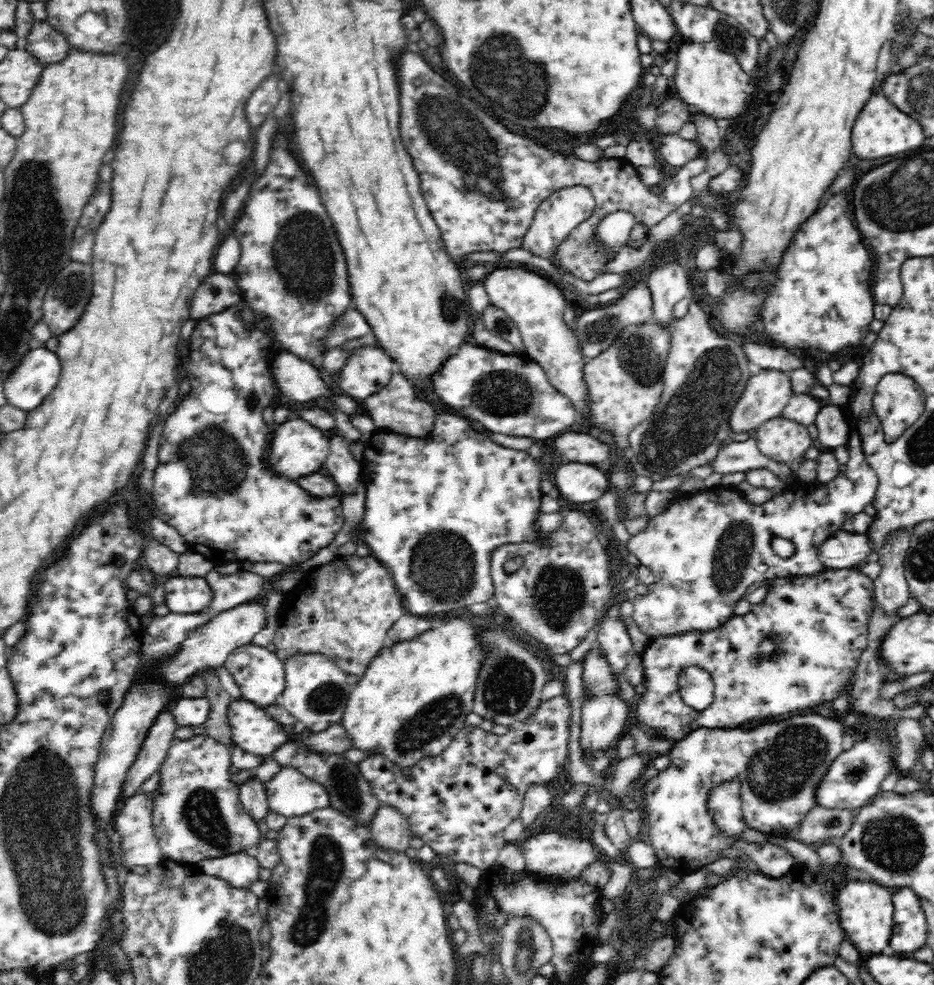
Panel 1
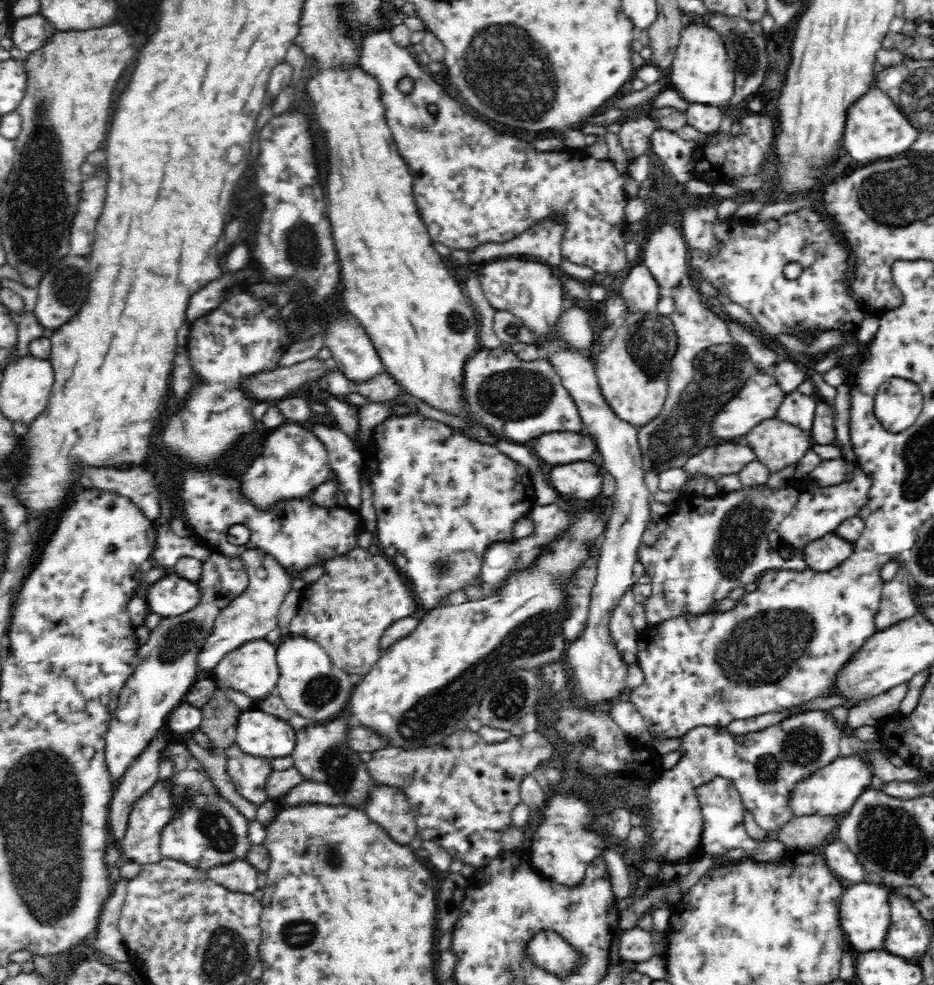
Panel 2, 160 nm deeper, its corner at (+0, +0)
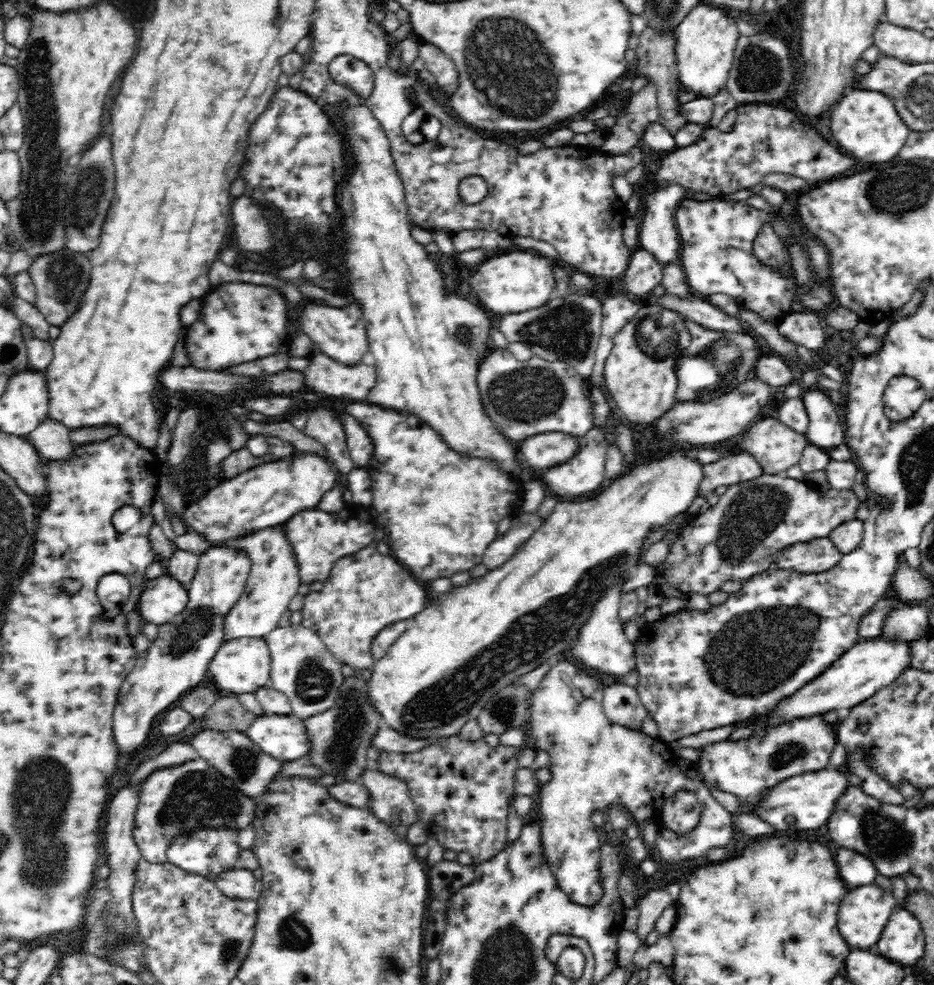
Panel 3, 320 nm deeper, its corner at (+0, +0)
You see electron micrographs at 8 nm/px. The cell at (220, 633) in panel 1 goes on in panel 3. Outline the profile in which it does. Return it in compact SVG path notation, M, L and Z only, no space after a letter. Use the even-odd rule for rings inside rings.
M275 525L274 527L267 527L262 530L254 532L250 536L246 536L245 539L230 539L222 542L210 542L205 538L202 538L193 528L188 528L185 534L181 534L176 545L179 549L190 551L199 555L207 549L216 545L241 549L250 559L251 569L246 581L244 592L240 595L240 598L236 601L236 604L224 615L223 620L223 642L228 640L244 639L244 638L262 638L268 635L270 631L278 627L278 622L282 618L282 614L288 608L290 600L296 594L298 594L298 587L301 585L300 577L298 576L298 569L295 563L295 558L291 548L287 543L286 537L281 532L281 527Z

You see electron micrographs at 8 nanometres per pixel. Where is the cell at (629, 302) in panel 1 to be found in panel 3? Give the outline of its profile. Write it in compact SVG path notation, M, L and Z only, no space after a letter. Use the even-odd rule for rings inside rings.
M636 247L631 255L630 265L624 274L624 284L632 296L642 300L656 286L660 286L664 272L654 257L641 247Z

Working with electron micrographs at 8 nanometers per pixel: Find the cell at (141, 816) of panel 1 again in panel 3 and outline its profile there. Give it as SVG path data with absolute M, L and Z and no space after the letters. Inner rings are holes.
M203 759L156 770L140 785L133 839L138 845L141 858L154 864L167 860L166 847L178 833L188 832L196 825L214 828L228 825L240 831L252 826L257 816L257 799L244 796L229 778Z

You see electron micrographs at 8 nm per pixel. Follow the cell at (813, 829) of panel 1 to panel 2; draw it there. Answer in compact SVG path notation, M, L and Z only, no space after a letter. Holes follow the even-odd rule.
M804 814L778 831L777 840L792 851L814 852L814 848L822 846L830 834L837 833L840 822L838 815Z

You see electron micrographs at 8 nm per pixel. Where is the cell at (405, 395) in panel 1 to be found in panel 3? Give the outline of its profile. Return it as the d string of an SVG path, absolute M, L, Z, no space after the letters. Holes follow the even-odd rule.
M319 351L313 352L310 357L312 362L303 370L304 384L308 390L364 402L366 395L376 386L378 375L372 360L348 366Z

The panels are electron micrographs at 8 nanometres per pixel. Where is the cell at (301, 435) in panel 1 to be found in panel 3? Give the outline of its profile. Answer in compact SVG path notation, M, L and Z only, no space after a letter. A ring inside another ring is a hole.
M294 452L290 456L280 458L267 463L253 466L250 470L245 470L242 474L230 478L230 480L221 480L219 486L210 489L208 493L198 502L185 508L183 522L188 528L193 528L202 538L210 542L222 542L237 538L238 535L246 532L256 532L267 527L274 527L288 520L294 513L302 509L311 509L317 506L320 497L332 488L337 486L336 470L333 464L326 458L322 458L316 452Z

